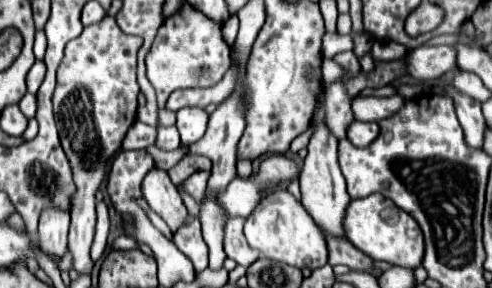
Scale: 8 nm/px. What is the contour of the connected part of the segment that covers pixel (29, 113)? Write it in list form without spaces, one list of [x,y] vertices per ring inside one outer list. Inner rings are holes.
[[[26,93],[18,105],[20,105],[22,113],[24,113],[28,119],[32,119],[32,117],[36,115],[36,95],[32,95],[32,93]]]

